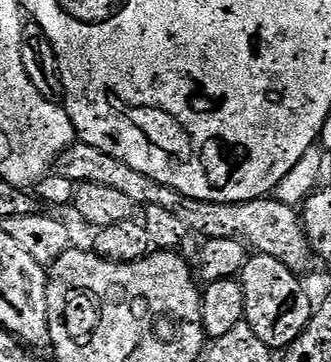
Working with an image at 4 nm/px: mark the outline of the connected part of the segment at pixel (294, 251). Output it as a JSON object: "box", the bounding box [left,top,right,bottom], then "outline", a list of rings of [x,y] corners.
{"box":[55,140,315,276],"outline":[[[80,140],[74,141],[69,149],[61,153],[61,157],[57,160],[55,170],[58,175],[66,177],[67,180],[71,180],[76,184],[90,182],[91,184],[107,184],[109,188],[119,188],[119,192],[123,192],[123,196],[131,196],[131,200],[138,207],[148,206],[148,208],[154,208],[157,206],[180,214],[182,220],[189,225],[190,231],[194,235],[202,234],[202,239],[227,240],[228,238],[236,238],[238,240],[244,240],[250,247],[252,247],[251,245],[254,246],[252,249],[256,253],[266,254],[282,262],[292,274],[305,276],[305,273],[309,270],[309,265],[313,262],[313,258],[315,262],[315,251],[312,242],[309,241],[309,237],[305,233],[305,223],[302,215],[298,211],[296,214],[287,203],[280,202],[277,196],[266,196],[264,198],[256,198],[250,202],[236,202],[235,204],[204,202],[203,200],[195,200],[194,198],[185,198],[178,190],[172,190],[155,180],[151,180],[149,174],[135,172],[135,168],[131,168],[131,164],[123,164],[123,160],[115,160],[113,154],[99,152],[99,148],[95,148],[91,144]]]}

